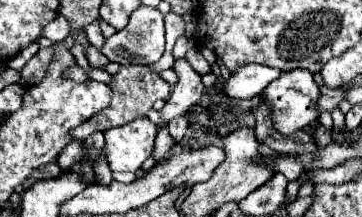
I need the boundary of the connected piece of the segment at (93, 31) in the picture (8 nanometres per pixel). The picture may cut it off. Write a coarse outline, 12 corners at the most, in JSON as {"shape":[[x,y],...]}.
{"shape":[[99,21],[87,25],[89,41],[101,49],[105,45],[105,37],[99,29]]}

